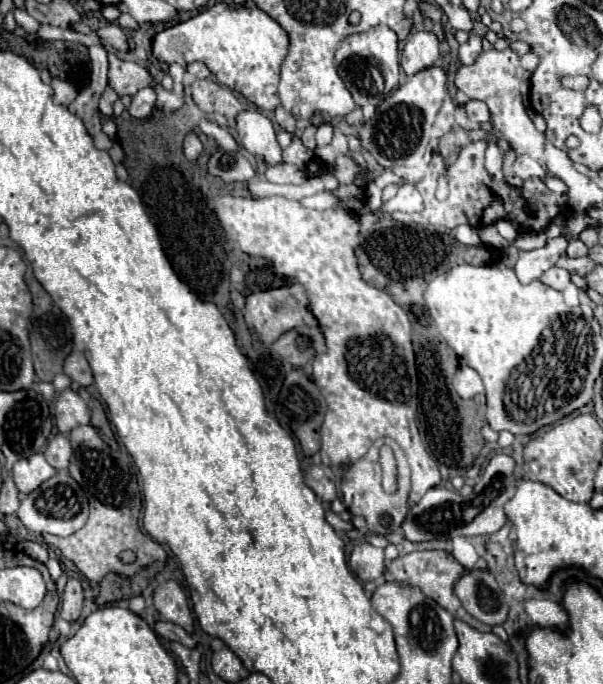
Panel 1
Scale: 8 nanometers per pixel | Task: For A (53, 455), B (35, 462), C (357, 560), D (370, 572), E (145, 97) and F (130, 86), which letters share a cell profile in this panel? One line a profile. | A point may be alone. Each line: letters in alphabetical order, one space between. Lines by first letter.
A
B
C D
E
F

